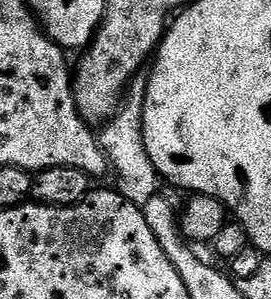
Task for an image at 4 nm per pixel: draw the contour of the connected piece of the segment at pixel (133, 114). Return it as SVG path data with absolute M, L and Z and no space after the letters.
M137 78L128 85L128 91L120 105L120 109L105 120L98 132L102 150L106 154L109 165L120 175L118 191L131 204L144 205L150 202L161 191L162 177L150 162L150 154L146 154L146 138L144 137L144 95L148 89L147 79Z

